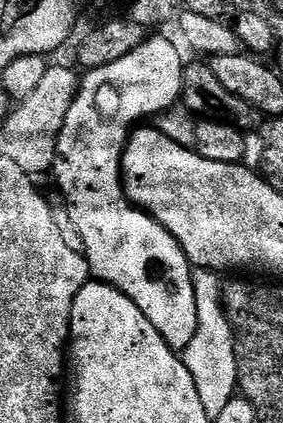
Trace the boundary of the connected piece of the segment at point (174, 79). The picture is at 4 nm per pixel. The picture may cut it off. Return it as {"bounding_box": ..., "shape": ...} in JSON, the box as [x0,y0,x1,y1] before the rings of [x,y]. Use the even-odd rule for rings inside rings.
{"bounding_box":[52,35,197,351],"shape":[[[150,35],[144,43],[140,43],[140,47],[124,55],[124,59],[108,63],[108,67],[89,70],[86,77],[81,78],[79,91],[64,119],[64,127],[58,136],[58,155],[52,166],[53,176],[58,176],[58,185],[66,196],[65,204],[69,206],[72,220],[83,239],[84,256],[90,264],[91,274],[128,295],[128,299],[140,307],[148,323],[156,327],[168,347],[175,351],[186,349],[197,331],[192,266],[178,240],[145,209],[135,207],[126,196],[122,184],[122,151],[136,123],[145,122],[142,121],[145,117],[157,118],[159,113],[179,104],[183,68],[184,60],[178,54],[177,47],[166,37]]]}

